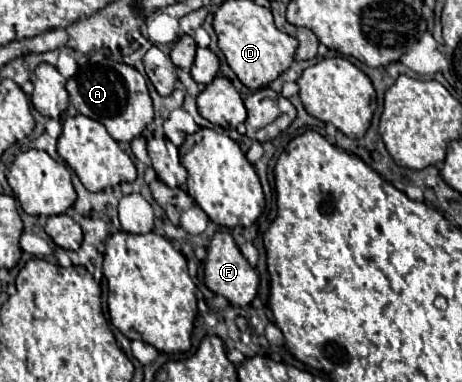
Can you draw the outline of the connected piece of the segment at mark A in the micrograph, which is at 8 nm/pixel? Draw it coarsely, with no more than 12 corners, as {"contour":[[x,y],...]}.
{"contour":[[83,65],[67,81],[77,111],[131,141],[153,121],[143,75]]}

